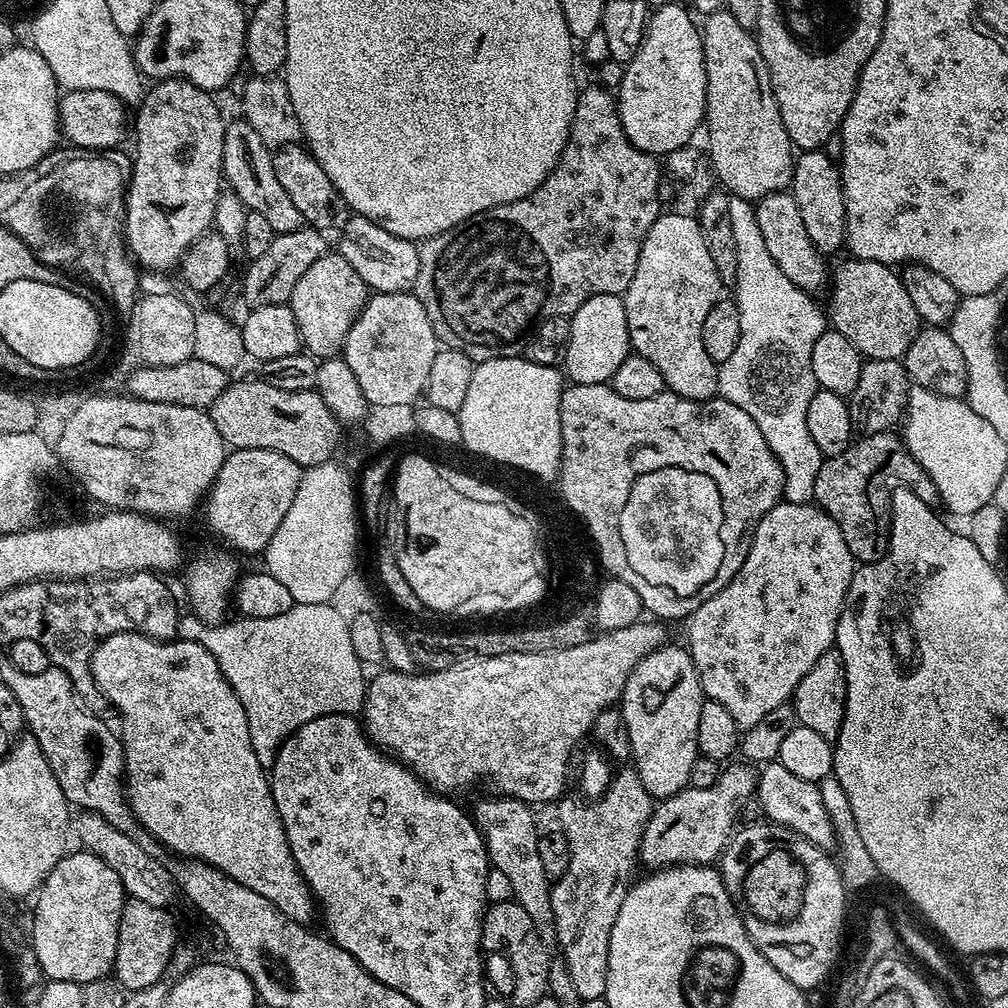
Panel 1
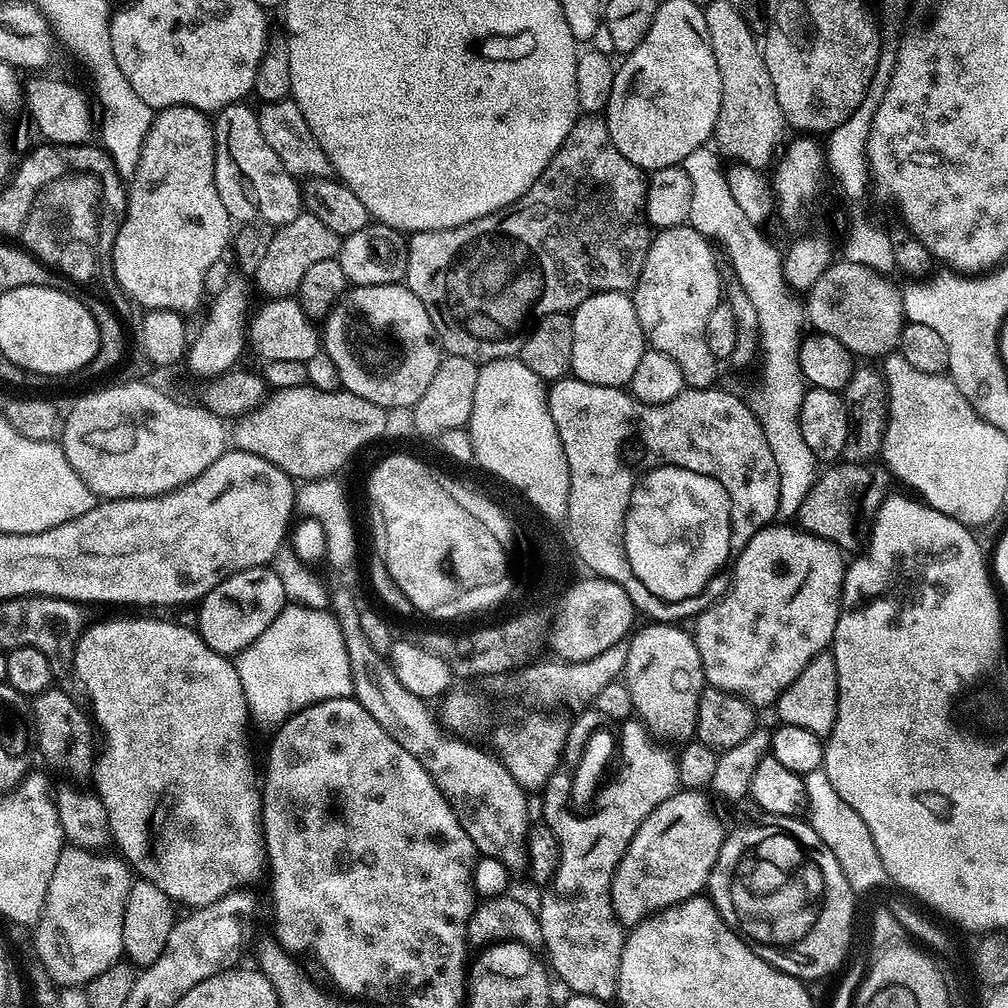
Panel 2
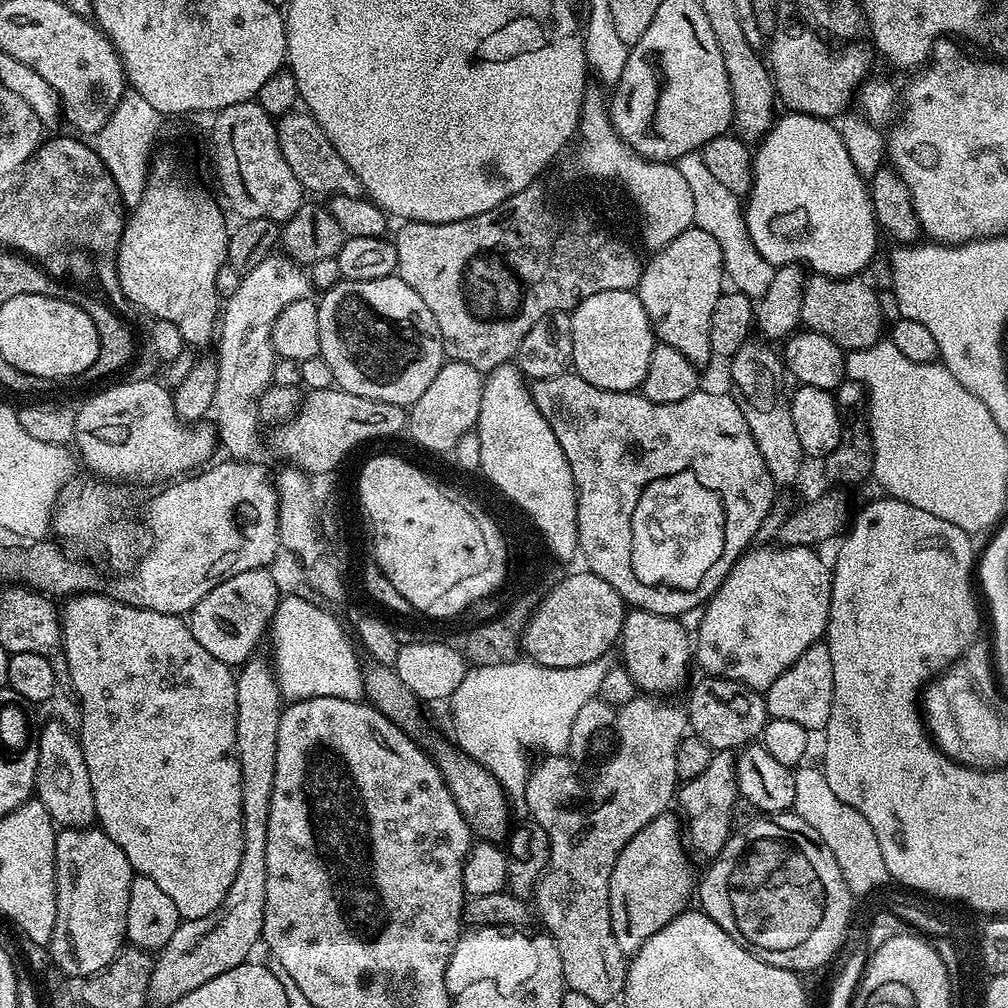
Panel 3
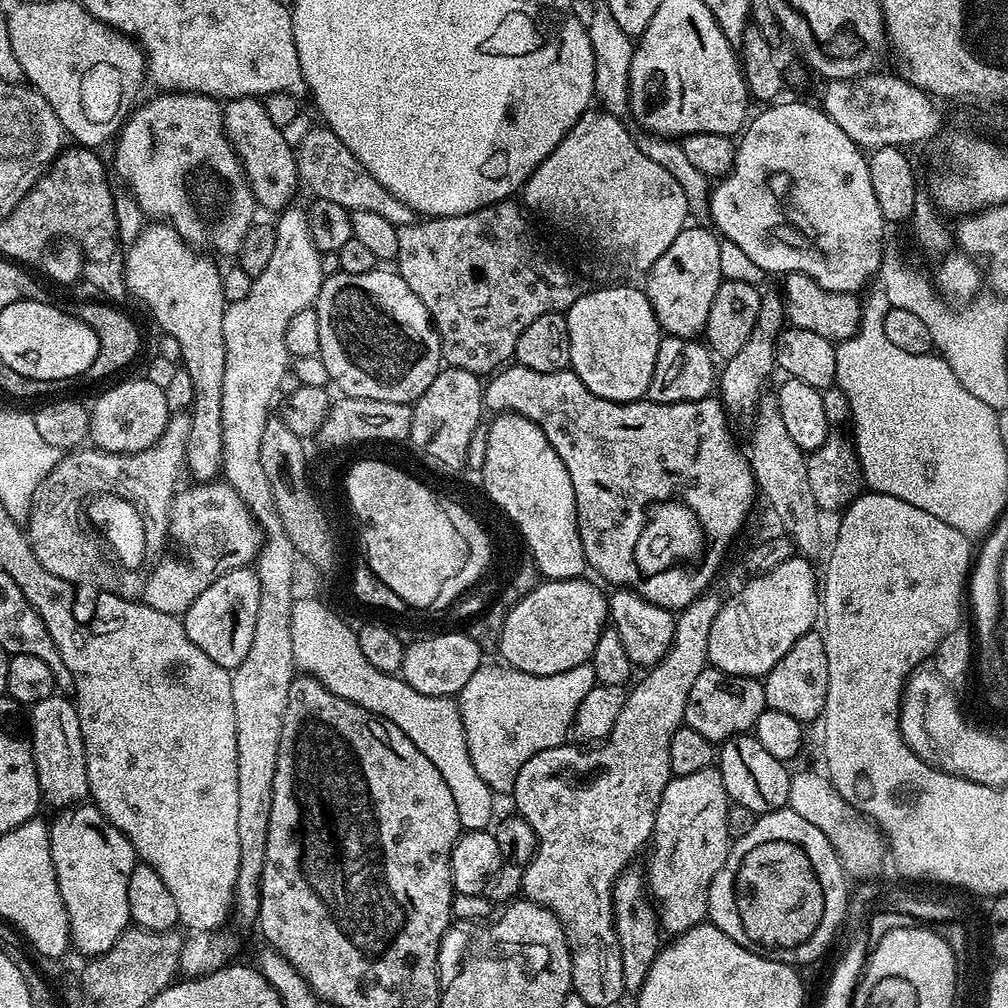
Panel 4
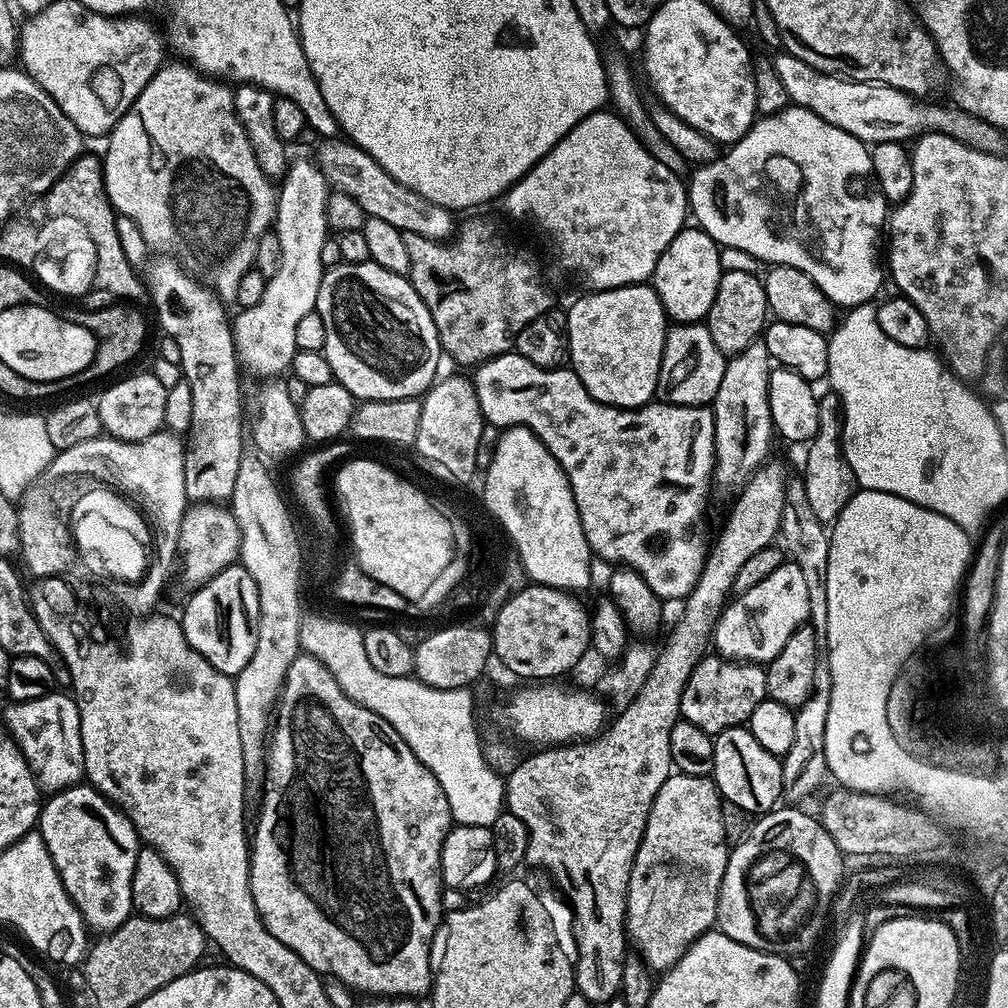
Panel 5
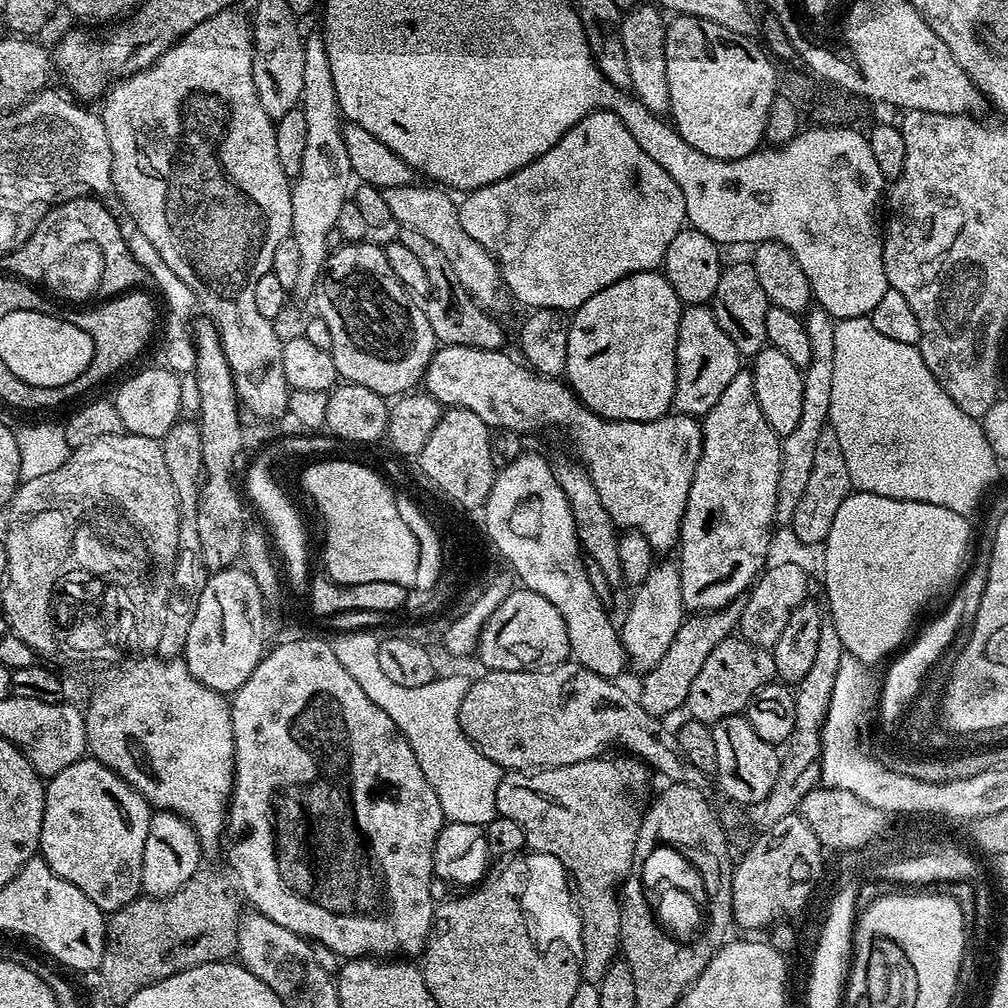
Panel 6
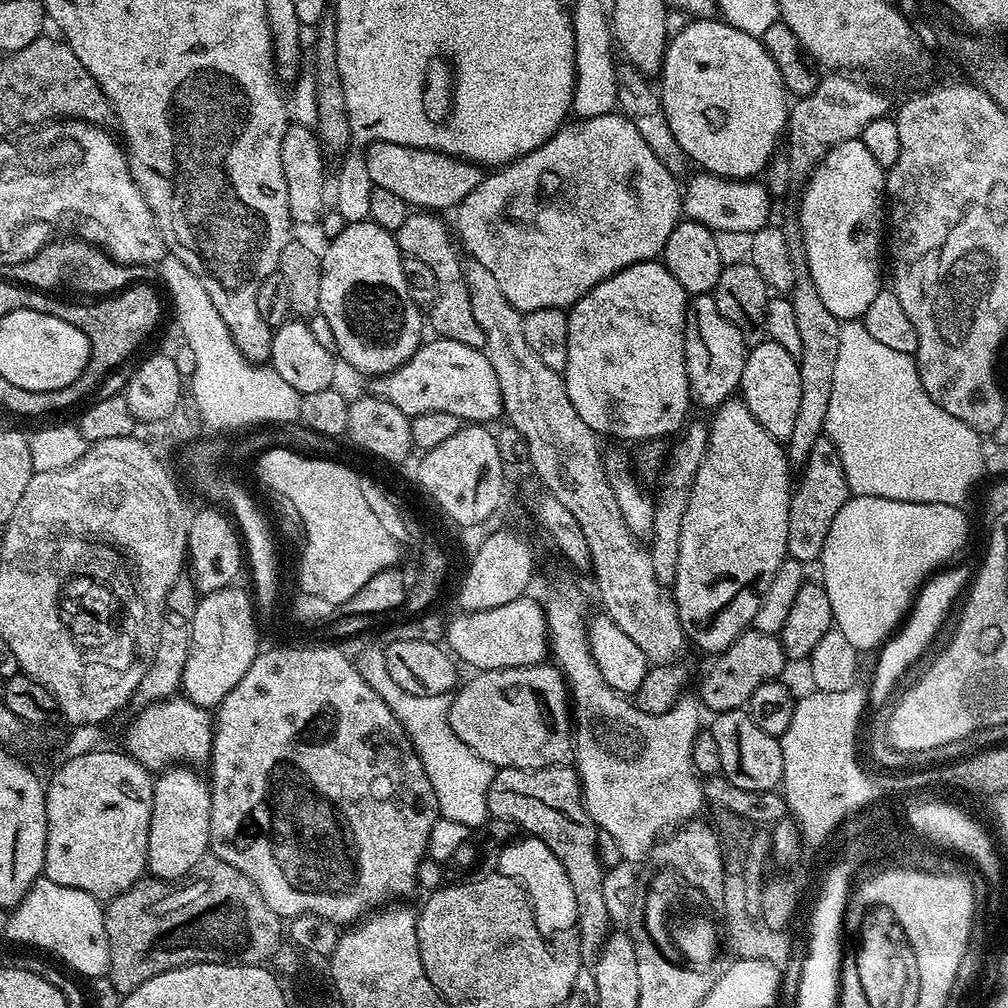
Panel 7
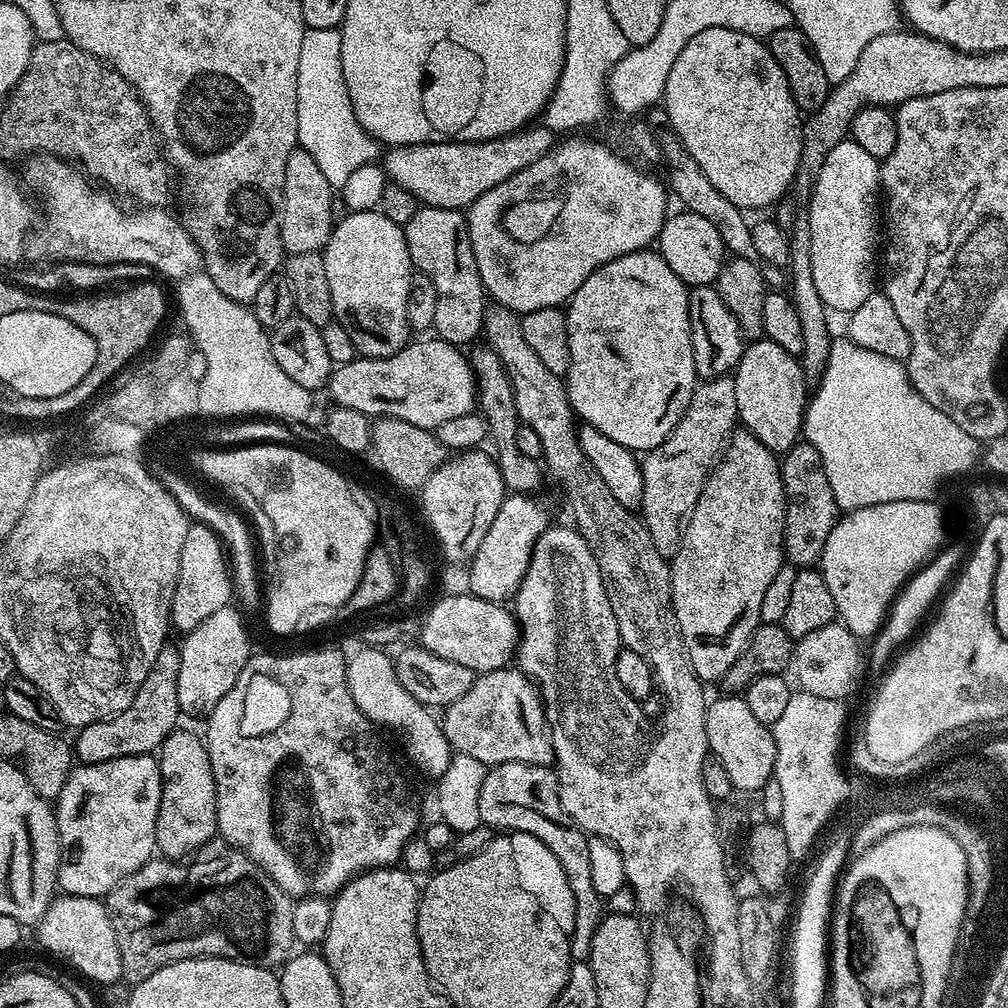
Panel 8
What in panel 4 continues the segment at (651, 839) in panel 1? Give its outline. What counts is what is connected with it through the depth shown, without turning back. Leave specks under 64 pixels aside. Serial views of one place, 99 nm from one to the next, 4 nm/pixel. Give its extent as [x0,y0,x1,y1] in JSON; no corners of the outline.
[612,866,660,995]

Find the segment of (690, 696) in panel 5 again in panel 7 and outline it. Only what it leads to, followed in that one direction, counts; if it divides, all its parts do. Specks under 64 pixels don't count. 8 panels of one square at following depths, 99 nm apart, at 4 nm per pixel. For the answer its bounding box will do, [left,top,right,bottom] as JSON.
[698,630,786,714]

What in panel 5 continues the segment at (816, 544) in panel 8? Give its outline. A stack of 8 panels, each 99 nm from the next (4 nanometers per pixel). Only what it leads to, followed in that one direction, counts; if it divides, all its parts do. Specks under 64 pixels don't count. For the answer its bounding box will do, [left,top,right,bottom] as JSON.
[802,394,858,525]

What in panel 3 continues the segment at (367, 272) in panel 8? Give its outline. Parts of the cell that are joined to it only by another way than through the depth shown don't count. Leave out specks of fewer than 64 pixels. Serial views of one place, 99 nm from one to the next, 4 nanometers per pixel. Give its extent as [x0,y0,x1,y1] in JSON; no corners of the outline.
[318,275,446,406]

